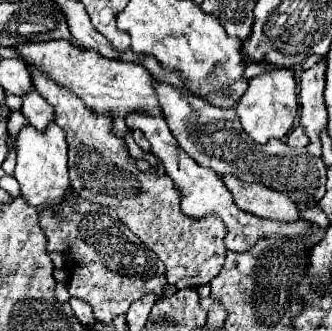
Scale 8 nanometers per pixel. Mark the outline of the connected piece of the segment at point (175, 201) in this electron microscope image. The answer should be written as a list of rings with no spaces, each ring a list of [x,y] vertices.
[[[30,65],[28,69],[32,75],[32,85],[44,99],[48,99],[48,103],[54,105],[56,125],[60,125],[66,133],[68,173],[72,189],[84,199],[112,207],[120,221],[132,229],[132,233],[136,233],[136,237],[164,263],[166,279],[170,285],[176,289],[186,289],[210,283],[220,273],[228,251],[224,247],[226,227],[220,217],[208,215],[204,219],[188,219],[180,211],[182,195],[174,181],[166,173],[158,173],[156,167],[152,167],[148,175],[142,173],[136,167],[136,161],[130,161],[126,143],[114,135],[112,119],[108,115],[88,111],[82,99],[76,99],[72,91],[64,91],[64,87],[52,83],[44,71]]]

